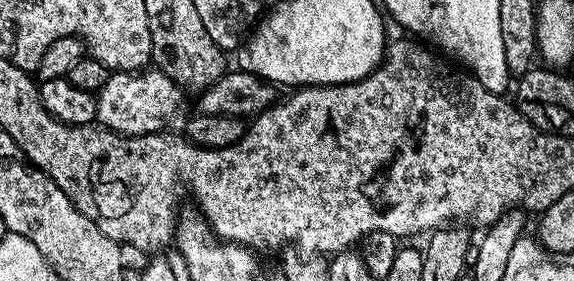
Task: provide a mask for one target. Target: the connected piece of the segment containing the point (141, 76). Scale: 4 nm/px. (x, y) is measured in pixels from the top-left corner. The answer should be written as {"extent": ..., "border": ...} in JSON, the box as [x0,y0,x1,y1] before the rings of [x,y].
{"extent":[96,68,182,136],"border":[[[145,68],[135,72],[109,73],[106,84],[96,94],[96,122],[113,130],[115,134],[126,136],[146,136],[159,134],[176,114],[180,106],[182,91],[180,85],[170,76],[155,68]]]}

